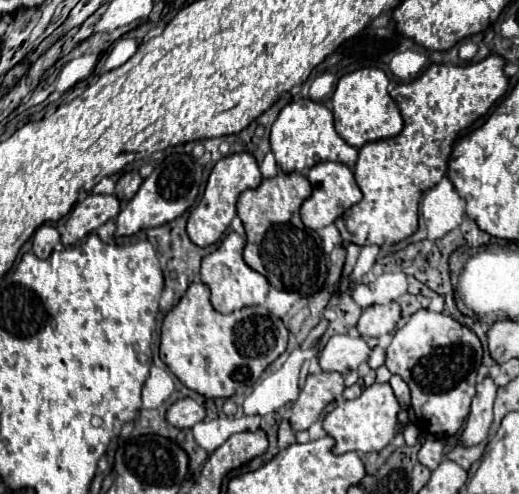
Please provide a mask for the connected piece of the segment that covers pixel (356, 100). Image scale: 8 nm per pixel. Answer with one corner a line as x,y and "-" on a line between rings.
365,67
359,71
353,71
339,79
337,87
331,97
335,131
351,145
351,147
363,147
371,141
391,139
401,133
403,119
399,113
399,107
391,99
388,91
390,80
375,67

